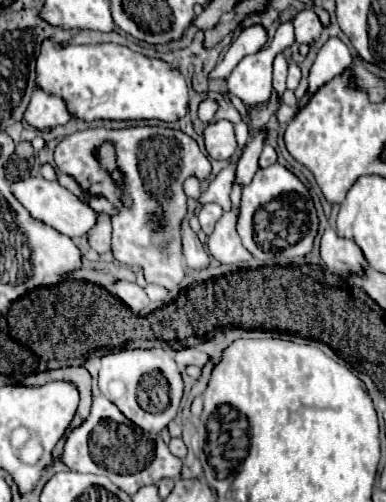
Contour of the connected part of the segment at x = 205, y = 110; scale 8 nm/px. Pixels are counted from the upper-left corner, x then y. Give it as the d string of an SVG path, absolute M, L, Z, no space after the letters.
M205 99L205 101L199 105L199 119L201 119L203 123L209 123L209 121L213 119L215 111L217 111L217 103L211 101L211 99Z

